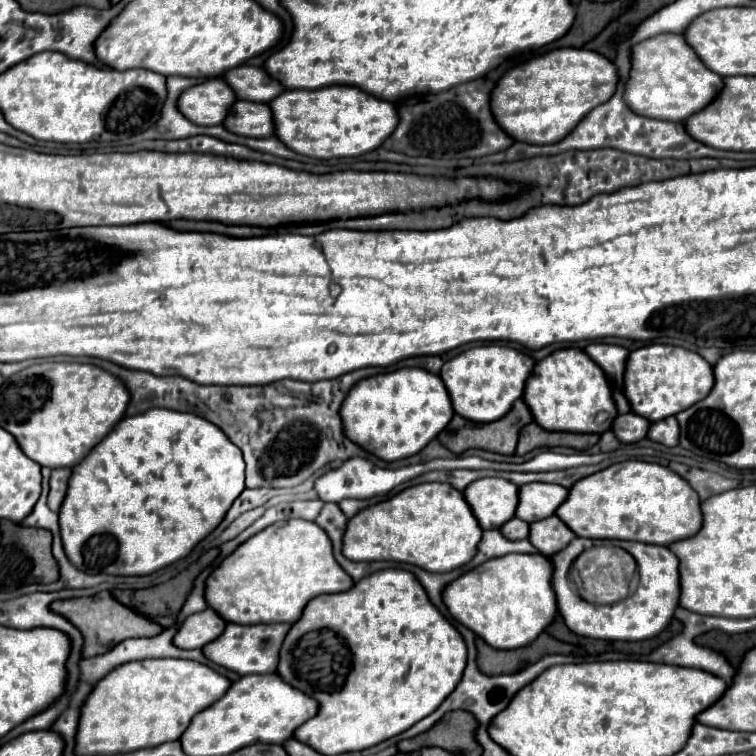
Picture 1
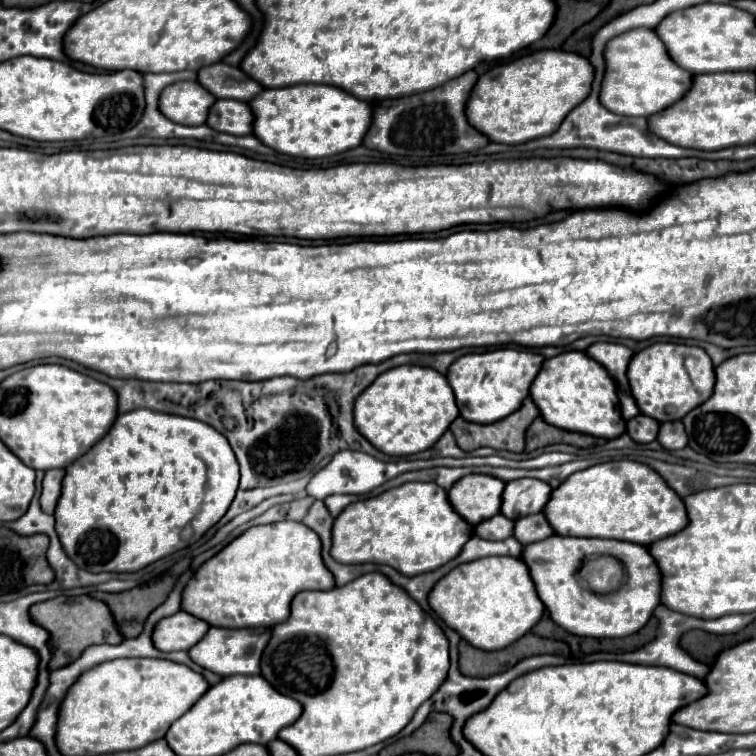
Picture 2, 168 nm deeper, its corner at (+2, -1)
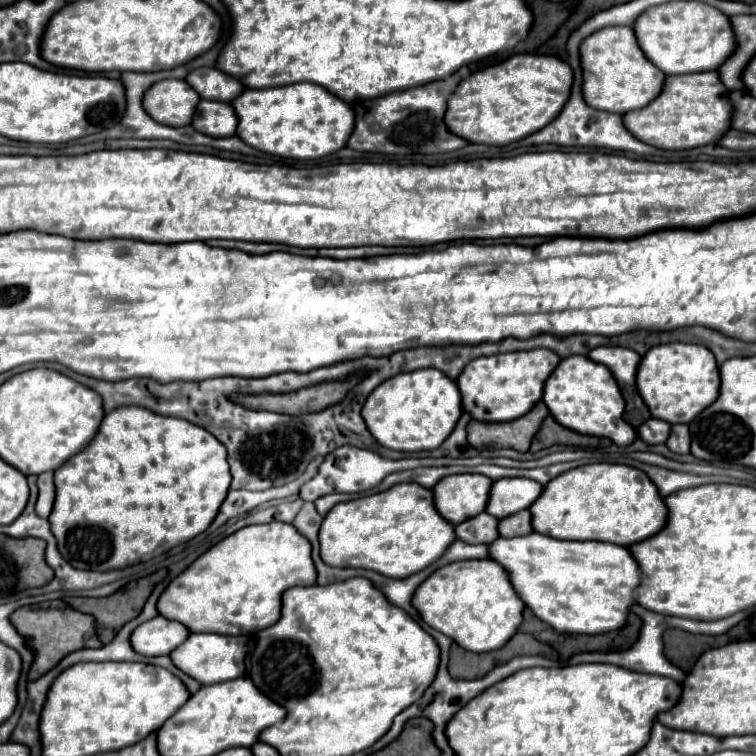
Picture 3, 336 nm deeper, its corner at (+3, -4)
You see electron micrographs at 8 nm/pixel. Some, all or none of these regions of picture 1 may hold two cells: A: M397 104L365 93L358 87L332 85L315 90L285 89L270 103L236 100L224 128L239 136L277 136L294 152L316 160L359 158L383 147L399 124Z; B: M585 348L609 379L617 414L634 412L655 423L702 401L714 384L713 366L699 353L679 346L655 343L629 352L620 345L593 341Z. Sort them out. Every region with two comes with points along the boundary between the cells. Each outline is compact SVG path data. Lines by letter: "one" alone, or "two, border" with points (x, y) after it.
A: two, border (266, 104), (272, 110), (273, 123), (276, 126), (277, 135)
B: two, border (629, 352), (622, 376), (622, 390), (631, 411)

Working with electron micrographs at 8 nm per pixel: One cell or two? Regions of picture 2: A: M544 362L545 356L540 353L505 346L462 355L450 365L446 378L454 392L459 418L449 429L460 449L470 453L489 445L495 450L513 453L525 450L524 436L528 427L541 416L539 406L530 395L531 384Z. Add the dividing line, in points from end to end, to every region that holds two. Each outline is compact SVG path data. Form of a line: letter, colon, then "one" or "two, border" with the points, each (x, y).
A: two, border (529, 397), (514, 412), (491, 423), (476, 423), (459, 417)

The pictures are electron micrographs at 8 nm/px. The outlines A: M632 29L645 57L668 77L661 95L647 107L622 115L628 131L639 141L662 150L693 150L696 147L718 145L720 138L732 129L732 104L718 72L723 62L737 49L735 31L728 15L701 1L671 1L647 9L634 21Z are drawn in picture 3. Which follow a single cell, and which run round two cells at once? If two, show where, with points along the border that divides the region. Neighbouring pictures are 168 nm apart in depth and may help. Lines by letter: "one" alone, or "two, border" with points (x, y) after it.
A: two, border (717, 71), (706, 70), (670, 74), (668, 76)

